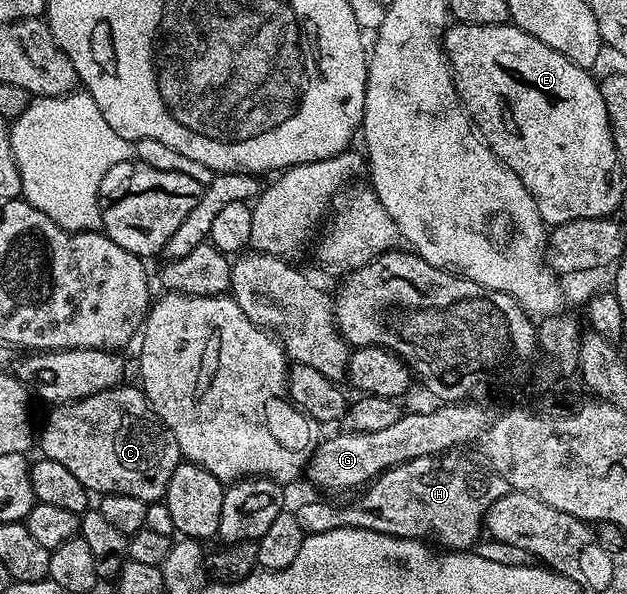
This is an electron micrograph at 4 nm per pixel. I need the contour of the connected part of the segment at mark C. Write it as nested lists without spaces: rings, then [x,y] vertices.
[[[120,384],[105,391],[95,392],[85,399],[65,405],[54,405],[49,410],[51,412],[45,427],[39,430],[40,453],[63,464],[63,468],[68,468],[75,480],[79,480],[79,484],[83,484],[86,490],[94,495],[135,496],[135,500],[143,500],[148,504],[164,499],[167,484],[171,484],[171,472],[175,472],[175,468],[183,459],[179,444],[173,439],[164,422],[153,413],[153,407],[145,399],[144,390],[133,386]]]

